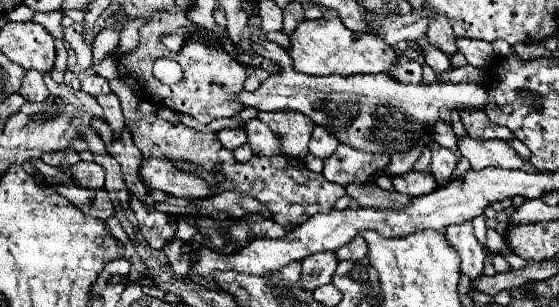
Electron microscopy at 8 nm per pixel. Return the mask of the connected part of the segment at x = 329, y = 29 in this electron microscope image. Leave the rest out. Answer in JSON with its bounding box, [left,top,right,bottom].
[287,17,397,75]

